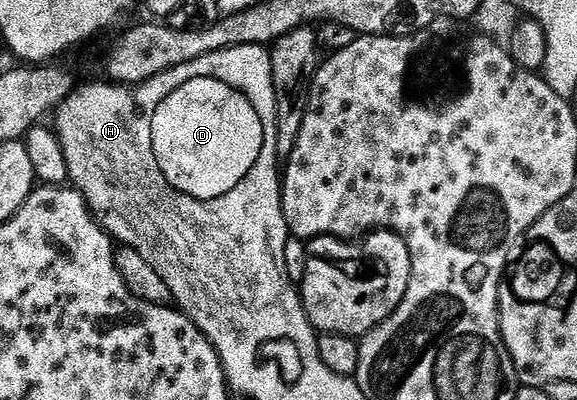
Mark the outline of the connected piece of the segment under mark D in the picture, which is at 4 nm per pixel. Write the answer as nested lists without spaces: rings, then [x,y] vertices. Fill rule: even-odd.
[[[213,77],[191,78],[176,88],[154,114],[154,152],[167,182],[182,192],[201,198],[221,194],[222,188],[227,188],[229,184],[235,185],[235,180],[242,178],[242,172],[248,170],[254,160],[258,160],[258,151],[262,148],[260,137],[260,122],[256,122],[252,106],[248,106],[240,94],[232,94],[228,86],[220,86]]]

